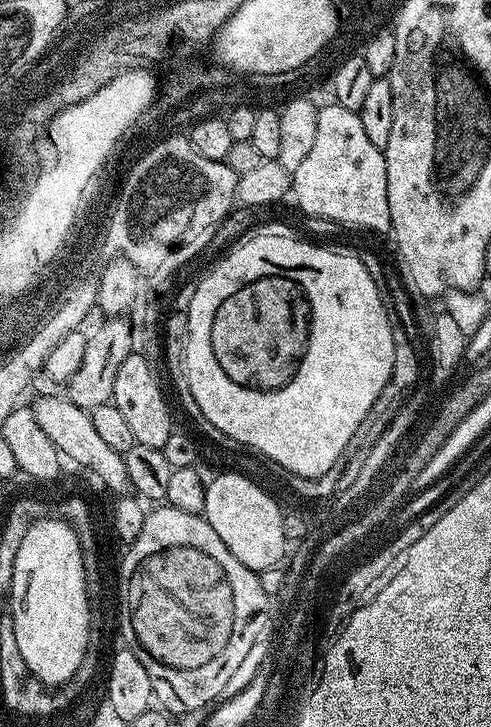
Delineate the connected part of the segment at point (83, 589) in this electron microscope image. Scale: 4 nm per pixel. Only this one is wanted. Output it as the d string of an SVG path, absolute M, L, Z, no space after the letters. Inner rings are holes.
M45 518L30 526L14 560L10 619L15 641L29 670L47 686L61 686L76 674L87 652L88 636L94 619L88 609L87 580L84 577L83 550L75 530L64 520Z

